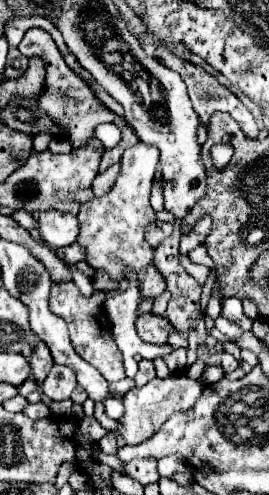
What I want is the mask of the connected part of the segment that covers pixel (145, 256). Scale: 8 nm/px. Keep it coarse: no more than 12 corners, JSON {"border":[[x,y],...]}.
{"border":[[126,150],[112,190],[78,212],[76,244],[116,282],[154,250],[158,150]]}

